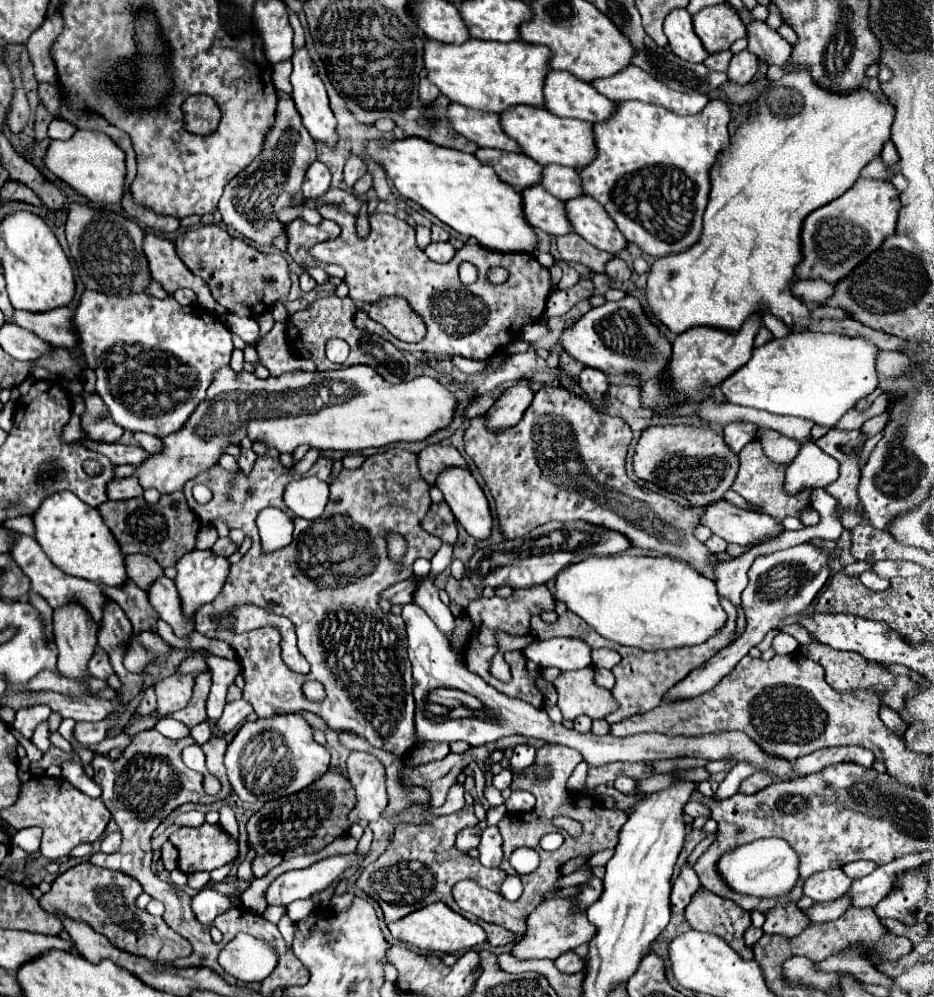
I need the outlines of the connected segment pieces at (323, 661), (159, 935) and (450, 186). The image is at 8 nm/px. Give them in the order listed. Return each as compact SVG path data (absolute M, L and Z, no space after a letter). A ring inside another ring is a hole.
M390 448L390 450L386 450L386 452L378 452L378 454L370 456L370 458L366 458L360 468L356 468L356 470L342 470L340 476L330 484L330 500L328 500L326 510L322 512L322 516L320 516L320 518L314 518L314 520L294 518L294 540L292 540L286 548L280 548L280 550L276 550L276 552L272 552L272 554L268 554L268 556L262 556L262 554L260 554L260 536L258 536L258 528L256 528L256 516L258 516L260 510L270 508L270 506L280 508L280 510L288 510L286 504L284 504L284 500L282 500L282 494L284 494L284 488L286 488L290 482L298 480L298 478L300 478L300 476L298 476L298 474L290 474L288 468L284 468L284 466L278 462L278 458L266 458L266 456L264 456L264 458L258 458L258 460L256 460L256 464L254 464L250 476L244 476L244 472L232 474L232 472L220 468L220 466L214 466L214 468L210 468L208 472L204 472L204 474L200 474L200 476L188 480L188 484L184 486L184 496L186 496L188 506L192 508L192 512L196 512L196 516L198 516L204 524L210 524L212 520L220 518L220 520L226 522L226 526L228 526L230 530L238 528L238 530L242 530L242 532L252 540L252 546L250 546L250 550L242 556L242 560L230 566L230 574L228 574L228 578L226 578L226 584L224 584L222 592L216 596L216 600L210 602L210 604L206 604L206 606L202 606L202 608L198 610L198 614L196 614L196 618L194 618L196 630L198 630L200 634L208 636L208 638L216 638L216 640L228 642L228 644L236 650L236 656L238 656L238 660L240 660L240 664L242 664L242 668L244 668L244 682L246 682L246 686L244 686L244 700L248 700L248 702L254 706L254 712L258 714L258 718L274 716L274 714L278 714L280 710L284 710L284 712L308 710L308 712L314 712L314 714L322 716L322 718L326 720L326 724L328 724L332 730L352 730L352 732L364 736L374 748L388 750L388 752L392 752L392 754L396 754L396 756L406 756L408 750L410 750L410 748L414 746L414 742L416 742L416 740L414 740L412 666L410 666L410 660L408 660L408 656L406 656L406 636L404 636L406 630L404 630L404 620L402 620L400 616L394 616L394 614L390 614L390 612L382 612L382 610L378 608L378 594L380 594L384 588L388 588L388 586L392 586L392 584L396 584L396 582L400 582L400 580L406 580L406 578L412 574L412 564L414 564L414 560L416 560L416 558L428 558L428 560L430 560L430 558L436 554L436 550L440 548L440 544L442 544L436 536L424 532L424 528L422 528L422 520L424 520L424 516L428 514L428 508L432 506L432 500L430 500L430 486L428 486L428 482L420 476L420 472L418 472L416 454L406 452L406 450L398 450L398 448ZM194 484L204 484L204 486L208 486L208 488L212 490L214 498L212 498L208 504L198 504L198 502L192 498L192 488L194 488ZM384 532L398 532L398 534L402 534L402 536L406 538L406 542L408 542L408 552L406 552L406 556L404 556L404 562L394 564L394 562L388 558L386 546L384 546ZM268 600L276 602L276 608L274 608L276 614L286 616L286 618L296 626L296 632L298 632L298 646L300 646L300 650L302 650L302 656L304 656L304 658L310 662L310 666L312 666L312 668L310 668L310 674L296 674L296 672L292 672L292 670L282 662L282 658L280 658L280 640L282 640L282 638L280 638L278 628L274 628L274 626L250 630L250 632L244 632L244 634L234 634L230 628L222 628L222 630L220 630L220 624L226 622L226 614L228 614L228 620L230 620L230 624L232 624L232 610L234 610L234 608L238 608L238 606L242 606L242 604L256 604L256 606L260 606L260 608L268 608ZM306 680L318 680L318 682L324 684L324 688L326 688L326 698L324 698L324 702L310 702L310 700L306 700L306 698L302 696L300 686L302 686Z
M82 862L66 870L52 882L52 890L40 898L40 906L46 912L64 912L74 920L88 922L96 932L104 934L116 948L128 954L166 964L172 964L176 958L188 956L192 948L184 938L168 928L168 924L164 924L160 916L156 918L136 906L136 898L140 894L142 888L136 880L132 880L132 876L94 866L92 862Z
M402 138L402 140L366 140L364 154L374 160L384 174L394 182L396 190L420 204L424 210L434 214L438 220L448 224L452 230L464 236L474 236L484 248L496 252L534 252L536 236L534 230L528 226L522 214L522 198L520 192L496 178L496 172L490 166L478 162L474 154L466 154L460 150L450 150L444 146L436 146L422 138Z

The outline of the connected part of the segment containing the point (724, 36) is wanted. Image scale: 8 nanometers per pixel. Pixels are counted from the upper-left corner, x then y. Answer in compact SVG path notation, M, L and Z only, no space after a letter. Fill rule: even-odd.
M716 4L694 14L694 30L708 54L730 50L730 46L746 36L740 16L726 4Z

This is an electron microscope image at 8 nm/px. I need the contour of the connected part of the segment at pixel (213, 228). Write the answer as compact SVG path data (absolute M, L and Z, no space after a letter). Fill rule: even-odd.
M216 224L188 230L180 240L176 240L176 252L182 262L208 284L214 300L230 314L256 318L264 312L270 312L274 304L286 298L290 292L288 266L280 252L264 256L246 242L232 238Z

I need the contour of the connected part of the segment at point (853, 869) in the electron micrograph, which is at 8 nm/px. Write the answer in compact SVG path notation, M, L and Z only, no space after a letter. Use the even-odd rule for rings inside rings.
M860 860L860 862L852 862L852 864L846 864L842 870L852 878L852 880L858 880L858 878L864 878L868 876L872 870L876 870L878 864L872 864L870 860Z

